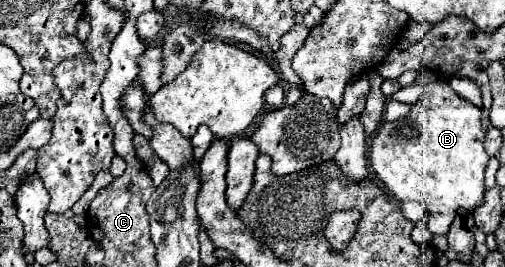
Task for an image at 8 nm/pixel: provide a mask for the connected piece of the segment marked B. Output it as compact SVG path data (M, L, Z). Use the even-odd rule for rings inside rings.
M432 82L406 118L380 124L368 142L378 178L398 200L416 200L428 208L432 234L446 234L460 208L472 210L484 194L488 154L482 146L482 110L458 96L446 82Z

